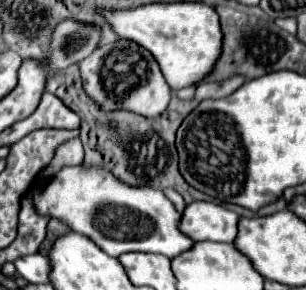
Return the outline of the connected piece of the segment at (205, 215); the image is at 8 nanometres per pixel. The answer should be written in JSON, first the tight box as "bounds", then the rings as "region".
{"bounds":[178,202,238,242],"region":[[[190,202],[186,204],[178,228],[182,234],[190,234],[192,240],[212,242],[234,242],[238,216],[212,202]]]}

